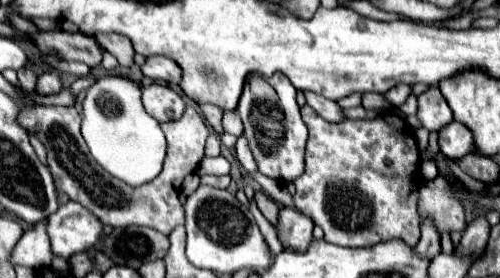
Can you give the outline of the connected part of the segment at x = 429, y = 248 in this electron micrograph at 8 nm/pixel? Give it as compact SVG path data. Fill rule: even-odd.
M425 221L421 225L421 241L413 247L413 251L423 257L423 259L433 259L441 253L441 245L439 245L439 233L437 229L433 229L431 221Z

